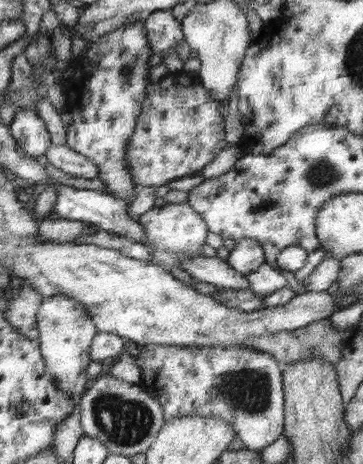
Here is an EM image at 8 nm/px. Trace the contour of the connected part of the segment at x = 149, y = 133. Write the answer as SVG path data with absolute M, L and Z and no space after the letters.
M184 70L166 74L158 82L154 81L151 86L147 86L146 98L142 105L143 112L140 113L139 122L127 146L127 160L137 188L157 188L173 180L199 174L215 160L222 149L227 148L224 138L224 117L227 108L203 86L198 75L186 73Z

